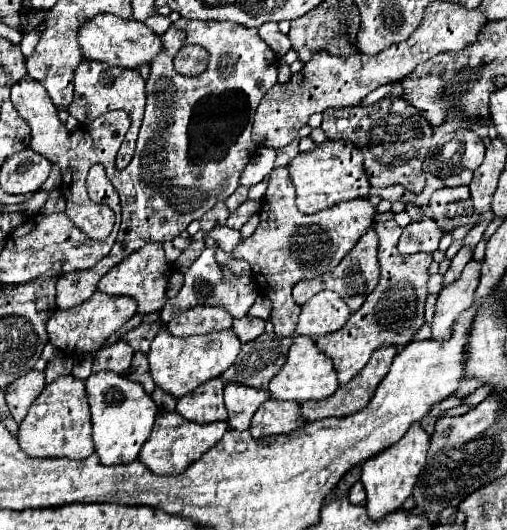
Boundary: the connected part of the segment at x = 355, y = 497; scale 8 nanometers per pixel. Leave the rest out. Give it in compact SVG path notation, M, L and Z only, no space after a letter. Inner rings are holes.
M357 481L351 491L349 491L349 501L355 505L365 505L365 489L361 485L361 481Z

